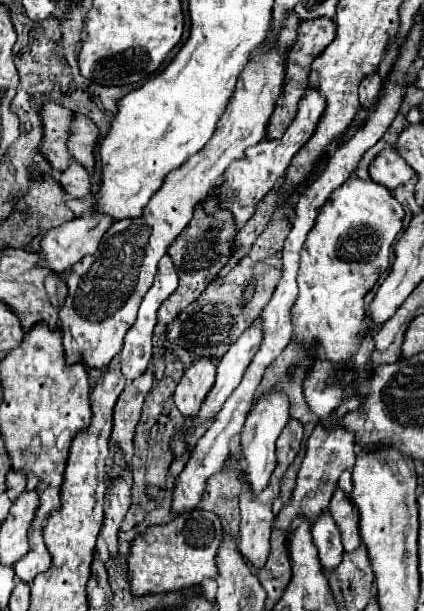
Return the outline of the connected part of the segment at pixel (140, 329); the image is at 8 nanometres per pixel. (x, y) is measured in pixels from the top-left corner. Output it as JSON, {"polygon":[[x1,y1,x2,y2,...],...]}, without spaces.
{"polygon":[[288,16,288,26,284,26,284,32,280,34,280,44,276,44,272,52,264,52,262,46,252,52,252,60,248,60,248,68,244,68,240,74,236,92,232,94,224,116,220,116,220,124,216,124,212,140,208,140,208,144,204,144,196,156,190,156,188,164,182,164,176,172,170,172,170,176,164,178,160,192,156,192,144,208,144,216,114,222,102,236,96,254,84,256,80,262,60,274,68,286,66,302,60,308,60,328,70,332,64,336,68,362,82,362,86,368,102,370,120,352,124,338,124,348,120,352,122,374,128,380,144,374,148,362,152,360,152,330,156,326,156,310,178,286,178,274,166,250,192,220,196,204,204,200,204,196,208,196,216,184,220,184,220,176,226,172,226,168,236,158,242,158,248,146,254,146,264,138,266,124,282,92,284,60,288,48,296,42,296,26,298,16]]}

